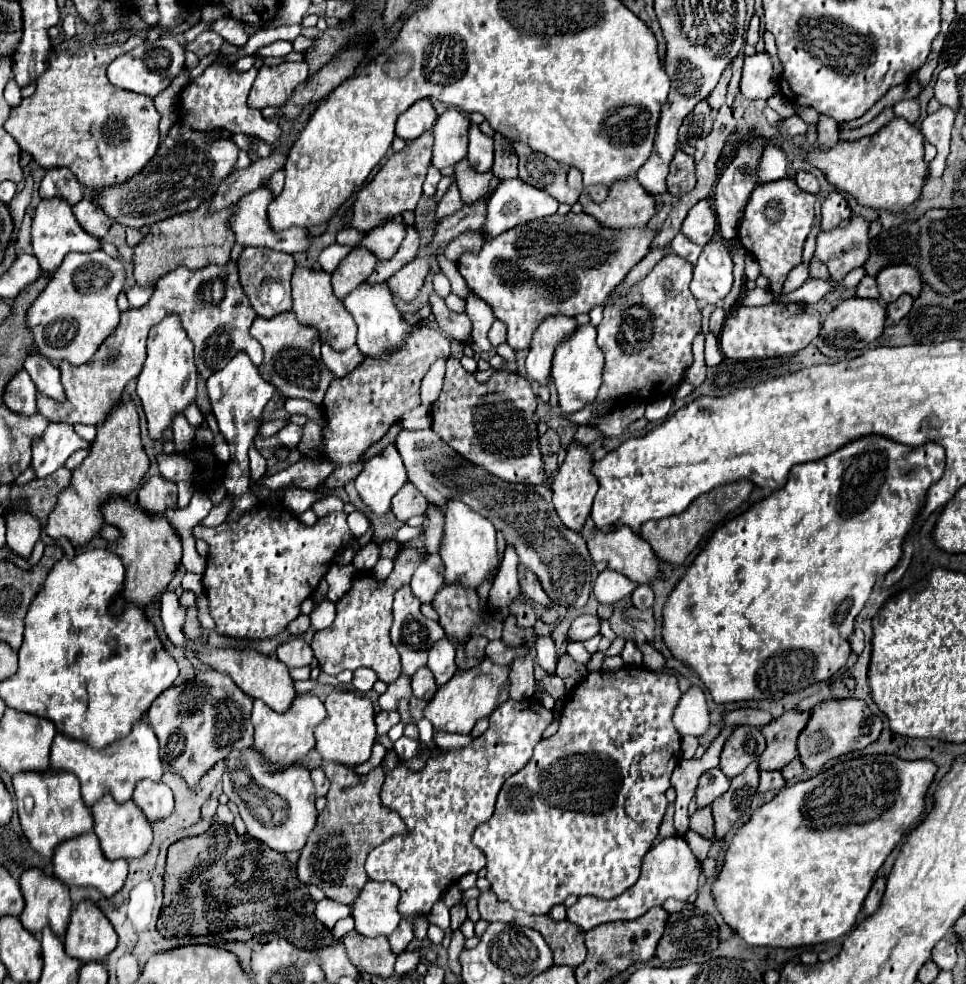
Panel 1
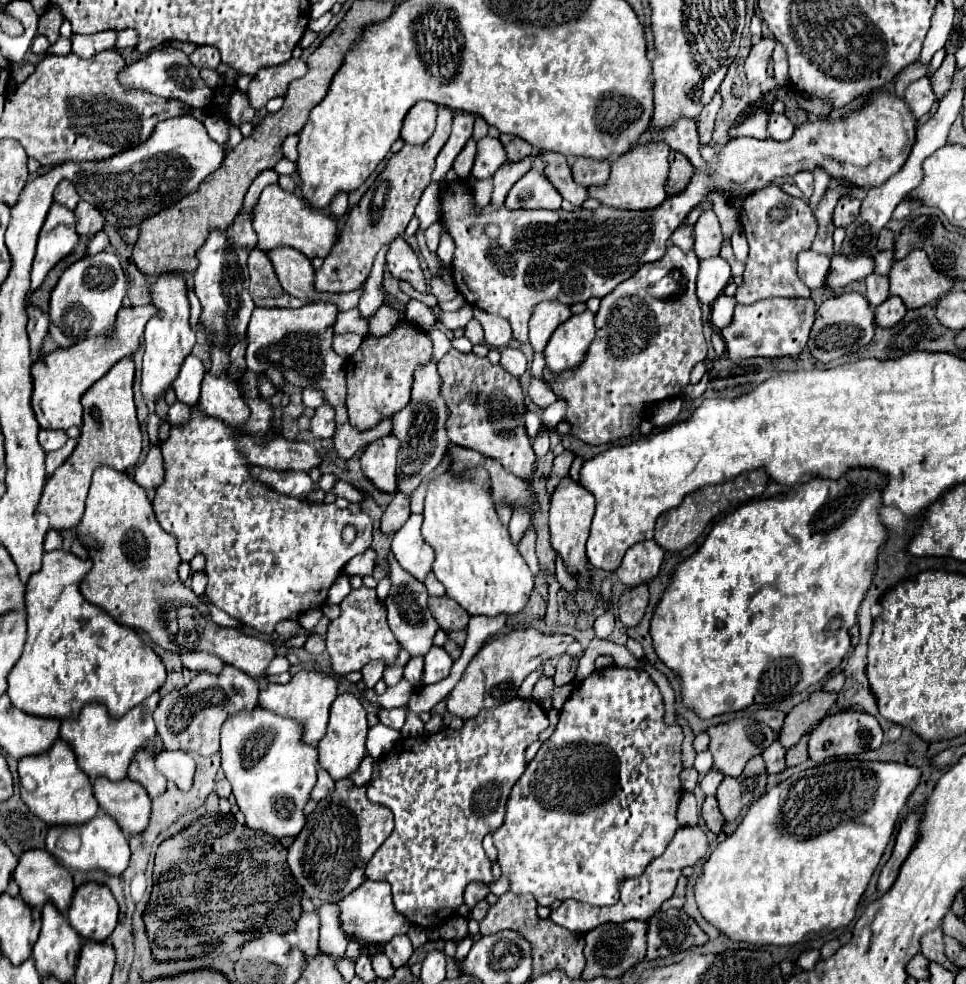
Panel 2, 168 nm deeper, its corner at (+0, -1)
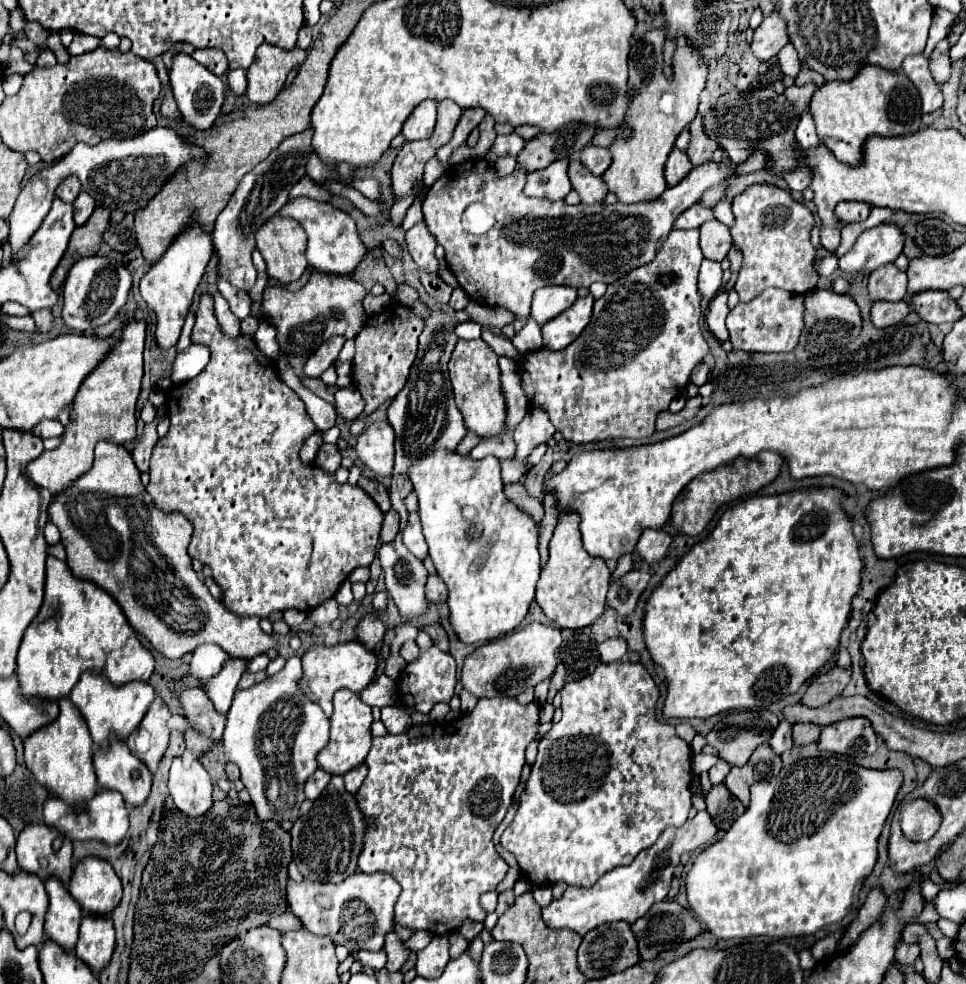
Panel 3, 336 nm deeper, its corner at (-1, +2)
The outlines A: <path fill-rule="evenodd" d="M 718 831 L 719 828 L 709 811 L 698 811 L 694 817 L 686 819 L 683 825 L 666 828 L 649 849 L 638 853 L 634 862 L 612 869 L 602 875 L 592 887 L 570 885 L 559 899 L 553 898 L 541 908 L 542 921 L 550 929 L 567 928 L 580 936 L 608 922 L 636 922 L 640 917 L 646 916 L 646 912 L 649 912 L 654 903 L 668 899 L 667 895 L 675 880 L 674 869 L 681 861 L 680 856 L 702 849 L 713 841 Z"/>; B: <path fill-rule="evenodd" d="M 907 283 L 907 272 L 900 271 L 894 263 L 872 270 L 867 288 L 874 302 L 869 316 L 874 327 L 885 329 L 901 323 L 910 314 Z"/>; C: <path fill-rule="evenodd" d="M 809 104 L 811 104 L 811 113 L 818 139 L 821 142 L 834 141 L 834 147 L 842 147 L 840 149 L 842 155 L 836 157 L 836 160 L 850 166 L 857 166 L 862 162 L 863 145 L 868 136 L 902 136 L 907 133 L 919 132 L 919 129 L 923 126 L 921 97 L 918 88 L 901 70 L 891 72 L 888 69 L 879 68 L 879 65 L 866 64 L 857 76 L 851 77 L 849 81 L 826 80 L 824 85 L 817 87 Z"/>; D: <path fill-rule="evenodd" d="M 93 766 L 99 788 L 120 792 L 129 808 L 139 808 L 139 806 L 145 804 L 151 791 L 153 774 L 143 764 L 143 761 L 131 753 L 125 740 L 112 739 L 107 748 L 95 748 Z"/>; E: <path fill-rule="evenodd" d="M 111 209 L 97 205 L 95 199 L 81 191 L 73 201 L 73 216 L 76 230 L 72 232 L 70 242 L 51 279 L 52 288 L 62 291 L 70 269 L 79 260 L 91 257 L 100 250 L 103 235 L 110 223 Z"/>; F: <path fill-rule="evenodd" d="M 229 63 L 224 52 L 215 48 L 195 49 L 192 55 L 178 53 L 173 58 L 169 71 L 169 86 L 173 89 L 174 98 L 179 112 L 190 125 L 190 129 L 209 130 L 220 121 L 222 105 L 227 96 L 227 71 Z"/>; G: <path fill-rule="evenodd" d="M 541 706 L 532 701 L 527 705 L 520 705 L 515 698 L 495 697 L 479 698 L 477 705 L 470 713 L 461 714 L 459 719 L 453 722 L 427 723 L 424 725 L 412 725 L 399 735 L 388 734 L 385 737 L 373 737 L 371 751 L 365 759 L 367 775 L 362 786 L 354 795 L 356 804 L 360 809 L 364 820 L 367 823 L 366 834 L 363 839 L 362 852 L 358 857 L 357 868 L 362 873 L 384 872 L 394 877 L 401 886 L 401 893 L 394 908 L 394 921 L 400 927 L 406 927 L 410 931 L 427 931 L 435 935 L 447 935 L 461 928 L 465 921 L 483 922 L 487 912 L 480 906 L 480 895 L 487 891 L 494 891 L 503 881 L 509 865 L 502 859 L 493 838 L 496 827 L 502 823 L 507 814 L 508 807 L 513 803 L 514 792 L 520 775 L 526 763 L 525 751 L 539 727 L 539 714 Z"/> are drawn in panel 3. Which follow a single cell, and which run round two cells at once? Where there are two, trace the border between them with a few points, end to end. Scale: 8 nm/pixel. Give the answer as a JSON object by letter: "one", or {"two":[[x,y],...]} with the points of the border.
{"A":"one","B":{"two":[[906,300],[877,300],[874,302]]},"C":"one","D":"one","E":{"two":[[97,205],[85,222],[77,226]]},"F":{"two":[[190,56],[204,64],[218,76],[223,77]]},"G":"one"}

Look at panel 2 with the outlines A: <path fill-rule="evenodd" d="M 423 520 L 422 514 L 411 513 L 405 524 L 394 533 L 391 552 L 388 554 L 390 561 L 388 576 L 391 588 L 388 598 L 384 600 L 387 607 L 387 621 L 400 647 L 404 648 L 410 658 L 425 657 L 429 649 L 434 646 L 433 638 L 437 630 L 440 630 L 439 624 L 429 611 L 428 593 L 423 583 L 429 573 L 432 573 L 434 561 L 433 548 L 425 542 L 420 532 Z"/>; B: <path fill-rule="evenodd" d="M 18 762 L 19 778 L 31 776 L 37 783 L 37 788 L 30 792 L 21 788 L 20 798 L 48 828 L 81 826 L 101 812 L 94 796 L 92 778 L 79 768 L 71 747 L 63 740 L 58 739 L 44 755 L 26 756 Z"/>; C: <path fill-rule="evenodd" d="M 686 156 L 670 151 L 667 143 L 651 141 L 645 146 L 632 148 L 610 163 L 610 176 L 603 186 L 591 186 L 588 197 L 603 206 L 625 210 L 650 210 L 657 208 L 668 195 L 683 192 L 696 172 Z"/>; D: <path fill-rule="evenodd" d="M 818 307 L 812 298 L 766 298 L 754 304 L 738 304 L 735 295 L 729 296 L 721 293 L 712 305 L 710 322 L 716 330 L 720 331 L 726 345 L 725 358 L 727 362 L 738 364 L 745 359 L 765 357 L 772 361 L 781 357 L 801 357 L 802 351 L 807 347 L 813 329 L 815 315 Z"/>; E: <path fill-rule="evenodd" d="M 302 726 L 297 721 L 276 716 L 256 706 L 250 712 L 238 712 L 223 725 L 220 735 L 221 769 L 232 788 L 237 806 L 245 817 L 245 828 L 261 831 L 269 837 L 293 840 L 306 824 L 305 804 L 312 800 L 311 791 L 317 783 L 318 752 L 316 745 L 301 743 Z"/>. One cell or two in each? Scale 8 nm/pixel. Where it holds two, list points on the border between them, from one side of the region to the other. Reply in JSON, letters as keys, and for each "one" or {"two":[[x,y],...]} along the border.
{"A":{"two":[[392,552],[394,559],[417,580],[422,582]]},"B":"one","C":{"two":[[670,151],[667,157],[669,169],[664,186],[667,195]]},"D":{"two":[[737,302],[730,321],[720,331]]},"E":"one"}

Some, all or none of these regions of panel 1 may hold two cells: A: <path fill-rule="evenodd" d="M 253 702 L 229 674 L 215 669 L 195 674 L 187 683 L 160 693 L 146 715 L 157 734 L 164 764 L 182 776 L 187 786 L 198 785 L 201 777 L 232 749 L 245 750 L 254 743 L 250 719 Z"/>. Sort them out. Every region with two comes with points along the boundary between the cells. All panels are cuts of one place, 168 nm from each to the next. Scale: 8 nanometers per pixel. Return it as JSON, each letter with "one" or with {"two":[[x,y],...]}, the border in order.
{"A":"one"}

